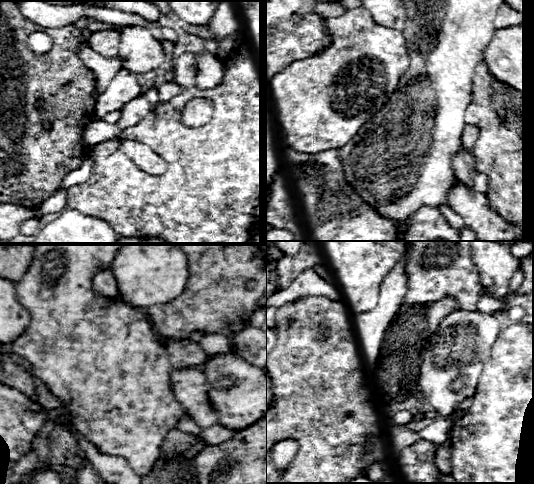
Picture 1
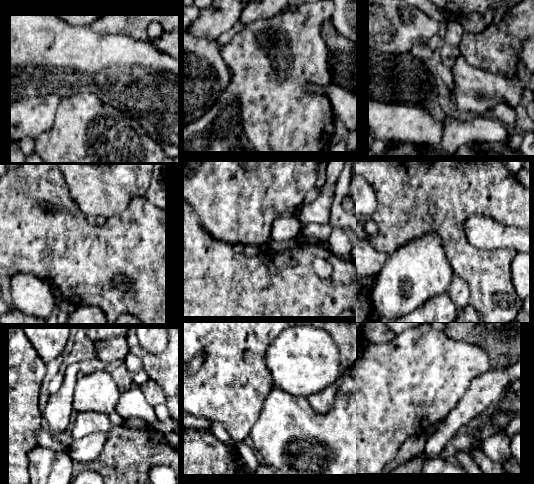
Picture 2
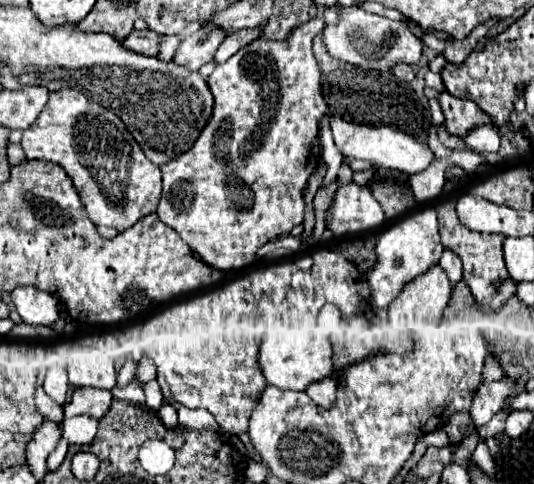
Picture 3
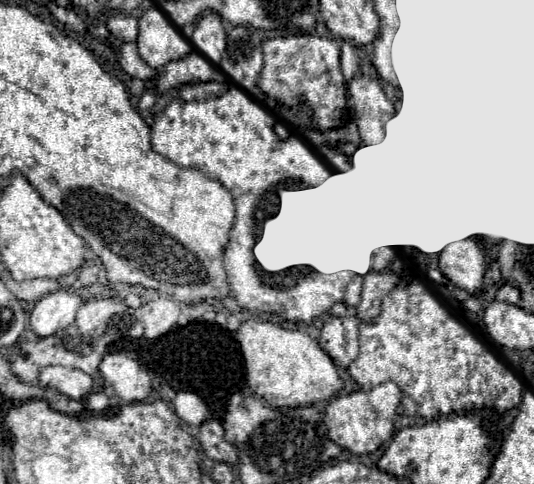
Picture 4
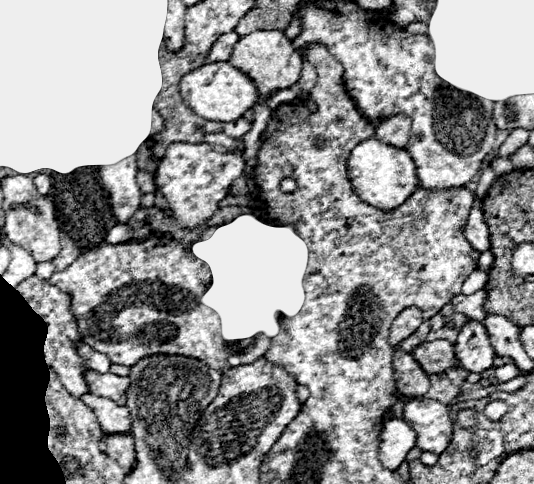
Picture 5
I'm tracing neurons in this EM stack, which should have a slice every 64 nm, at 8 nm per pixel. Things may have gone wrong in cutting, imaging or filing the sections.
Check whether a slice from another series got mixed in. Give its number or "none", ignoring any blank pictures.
4

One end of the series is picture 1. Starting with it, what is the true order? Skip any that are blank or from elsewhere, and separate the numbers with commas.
1, 2, 3, 5

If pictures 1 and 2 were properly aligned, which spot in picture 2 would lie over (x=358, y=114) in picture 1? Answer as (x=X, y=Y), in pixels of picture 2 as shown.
(x=140, y=141)

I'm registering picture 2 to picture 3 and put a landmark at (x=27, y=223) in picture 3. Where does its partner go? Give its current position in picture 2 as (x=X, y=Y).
(x=19, y=213)

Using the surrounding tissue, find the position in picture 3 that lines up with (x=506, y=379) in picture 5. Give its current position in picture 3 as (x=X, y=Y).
(x=52, y=390)

